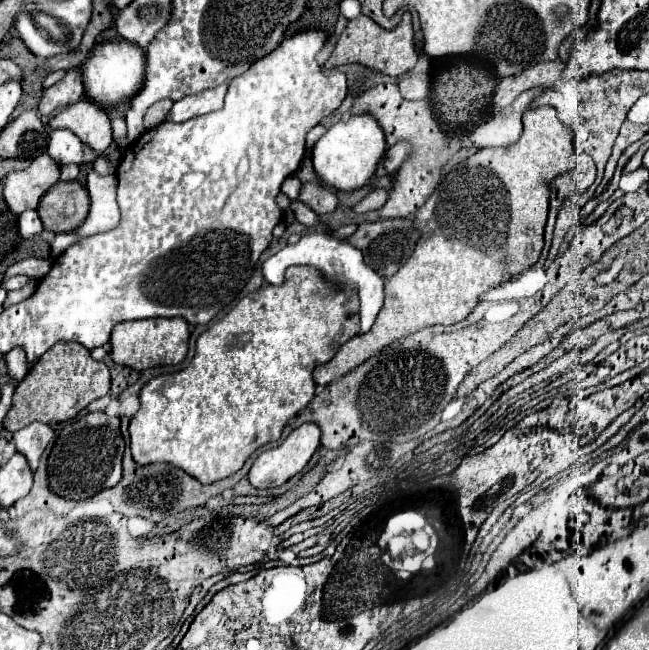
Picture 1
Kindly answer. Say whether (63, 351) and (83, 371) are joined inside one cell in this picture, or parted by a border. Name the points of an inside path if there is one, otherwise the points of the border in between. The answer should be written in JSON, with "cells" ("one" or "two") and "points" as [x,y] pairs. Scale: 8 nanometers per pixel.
{"cells":"one","points":[[75,356]]}

